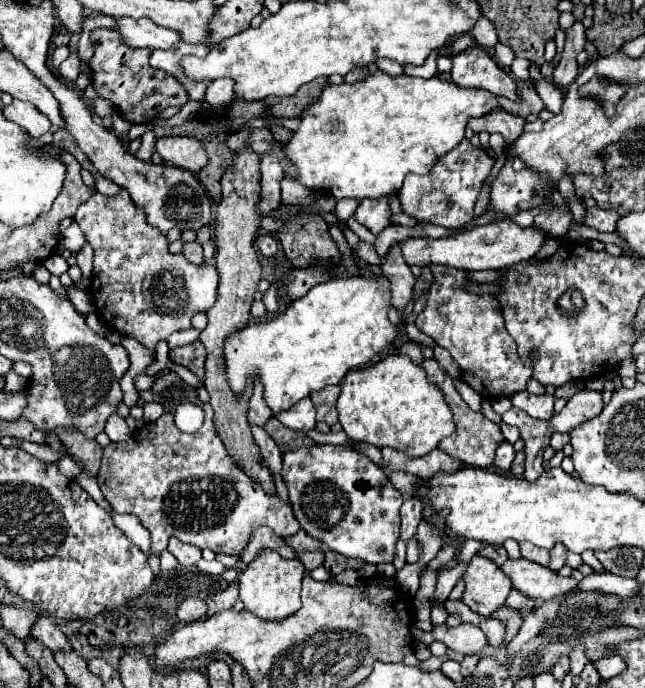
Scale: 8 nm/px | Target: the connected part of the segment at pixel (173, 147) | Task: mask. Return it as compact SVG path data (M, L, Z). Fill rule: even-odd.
M164 136L156 140L156 152L162 156L166 164L180 166L198 174L202 166L206 166L208 158L202 144L190 136Z

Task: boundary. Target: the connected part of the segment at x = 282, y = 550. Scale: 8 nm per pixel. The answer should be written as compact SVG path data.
M260 528L260 530L254 530L254 534L252 534L252 538L250 538L250 542L248 542L248 546L246 546L246 550L244 550L240 562L248 564L248 562L252 562L254 558L258 558L264 550L276 550L276 552L282 554L284 558L296 558L296 556L298 556L298 552L296 552L294 548L290 548L290 546L288 546L280 536L276 536L272 530Z

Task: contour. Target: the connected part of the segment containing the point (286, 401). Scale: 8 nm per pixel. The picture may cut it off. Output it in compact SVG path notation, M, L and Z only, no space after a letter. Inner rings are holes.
M342 276L322 282L298 300L294 300L286 310L278 312L270 320L262 320L256 324L248 324L242 330L236 330L224 342L224 366L232 392L240 396L248 382L262 382L264 400L272 414L276 416L282 410L288 410L302 398L318 392L330 384L340 384L342 378L376 356L382 348L386 348L398 334L398 328L388 320L390 306L390 282L380 276L376 280L364 276Z

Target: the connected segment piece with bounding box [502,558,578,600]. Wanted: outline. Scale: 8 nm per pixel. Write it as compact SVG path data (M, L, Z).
M524 558L506 560L502 564L502 572L512 580L512 588L522 592L532 600L548 600L556 596L564 596L576 588L574 578L562 578L550 568L538 566Z

